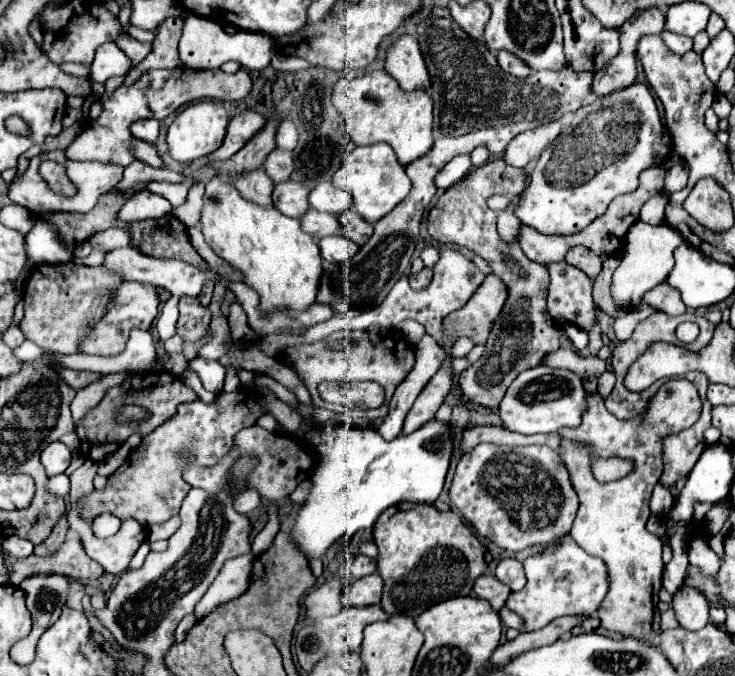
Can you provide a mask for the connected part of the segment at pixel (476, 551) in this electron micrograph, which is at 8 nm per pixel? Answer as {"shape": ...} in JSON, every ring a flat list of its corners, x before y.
{"shape":[[395,504,393,508,387,508,379,516,373,528,373,542,379,548,377,572,385,582,381,608,389,616,403,614,403,616,417,618,421,612,425,612,425,608,431,608,441,600,449,600,455,596,469,596,473,592,471,590,473,582,487,568,483,560,485,548,471,532,471,528,467,528,455,512,439,512,431,504]]}

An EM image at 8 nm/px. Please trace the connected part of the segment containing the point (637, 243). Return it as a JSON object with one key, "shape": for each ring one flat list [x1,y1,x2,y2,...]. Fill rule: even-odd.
{"shape":[[635,222,629,228,629,234,623,240,623,252,621,252,621,264,613,274,613,298,619,308,633,310,639,306,641,296,651,290,653,286,661,284,665,276,673,268,673,250,683,242,679,232,675,228,669,228,669,224,651,226,645,222]]}

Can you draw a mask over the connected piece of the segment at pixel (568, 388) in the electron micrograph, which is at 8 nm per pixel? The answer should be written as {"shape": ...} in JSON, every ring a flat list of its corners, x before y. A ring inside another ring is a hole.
{"shape":[[537,366,521,372,517,380,505,392,499,404,499,418,503,428,521,434,539,434,539,432,557,432,563,426,575,428,581,424,581,414,585,410,585,388,583,380,561,368]]}

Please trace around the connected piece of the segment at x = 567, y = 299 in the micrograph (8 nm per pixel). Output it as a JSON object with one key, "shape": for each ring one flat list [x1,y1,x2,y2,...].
{"shape":[[567,262,545,264,545,268,549,270,550,276,547,309,551,316,561,316,585,332,593,330,599,324,599,318,591,298,591,278]]}

